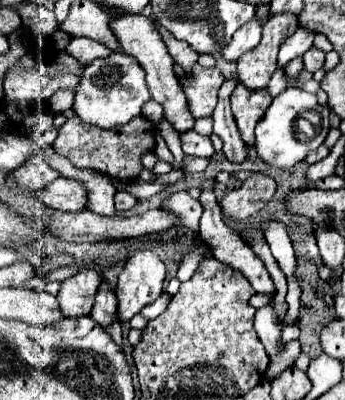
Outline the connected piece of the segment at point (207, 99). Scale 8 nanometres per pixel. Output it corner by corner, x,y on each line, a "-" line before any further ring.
175,64
175,72
183,84
183,92
189,100
191,112
195,118
211,116
217,106
217,94
223,84
223,74
219,68
203,68
199,64
193,66
191,76
185,76
181,66

